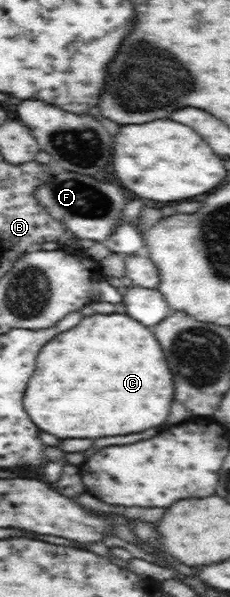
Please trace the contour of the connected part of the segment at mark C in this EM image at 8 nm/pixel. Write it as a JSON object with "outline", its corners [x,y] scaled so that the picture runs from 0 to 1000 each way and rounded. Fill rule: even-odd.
{"outline":[[[552,524],[365,529],[317,553],[248,559],[161,596],[161,620],[104,657],[135,704],[248,734],[448,734],[535,730],[674,717],[726,704],[752,673],[752,630],[717,593],[643,546]]]}

